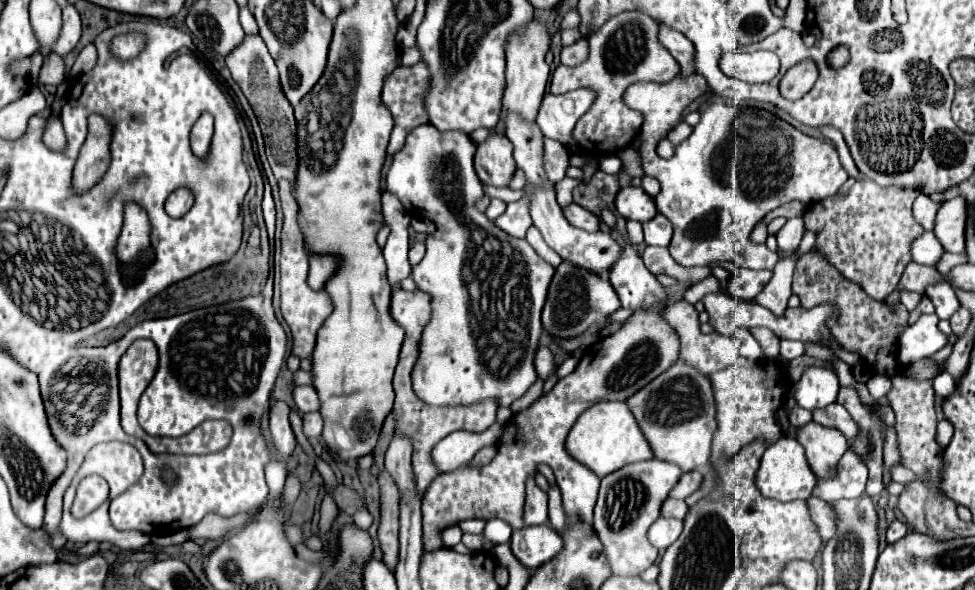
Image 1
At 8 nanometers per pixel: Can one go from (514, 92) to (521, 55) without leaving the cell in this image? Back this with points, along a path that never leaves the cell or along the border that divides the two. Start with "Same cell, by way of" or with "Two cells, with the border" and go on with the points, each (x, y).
Same cell, by way of (526, 77)

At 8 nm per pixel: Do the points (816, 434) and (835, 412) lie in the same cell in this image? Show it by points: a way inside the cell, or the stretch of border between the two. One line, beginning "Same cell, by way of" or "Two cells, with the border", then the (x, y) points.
Two cells, with the border (813, 421), (818, 422), (821, 426), (836, 428), (839, 432), (842, 432), (842, 435), (851, 444)

